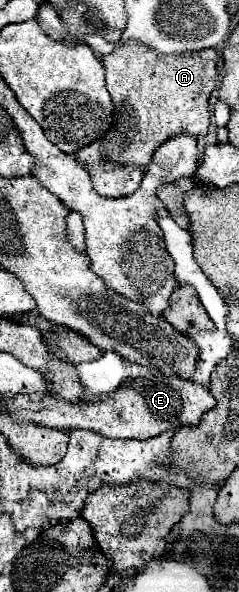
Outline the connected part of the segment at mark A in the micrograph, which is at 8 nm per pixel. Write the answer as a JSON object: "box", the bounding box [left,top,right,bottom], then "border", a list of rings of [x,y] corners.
{"box":[75,39,217,165],"border":[[[127,39],[103,57],[107,69],[107,91],[115,105],[115,123],[103,139],[75,153],[81,163],[131,163],[149,165],[153,151],[173,135],[183,131],[205,135],[209,127],[207,99],[217,87],[217,51],[161,55],[153,49]]]}

